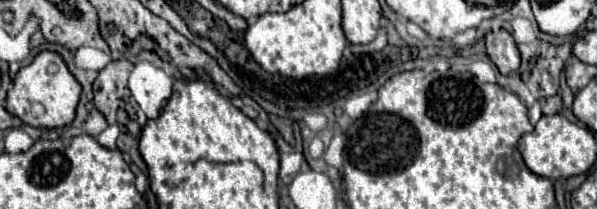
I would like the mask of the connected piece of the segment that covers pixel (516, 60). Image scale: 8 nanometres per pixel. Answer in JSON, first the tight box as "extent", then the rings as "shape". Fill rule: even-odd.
{"extent":[486,30,520,74],"shape":[[[498,30],[486,34],[486,50],[500,74],[510,74],[520,68],[520,52],[510,32]]]}

